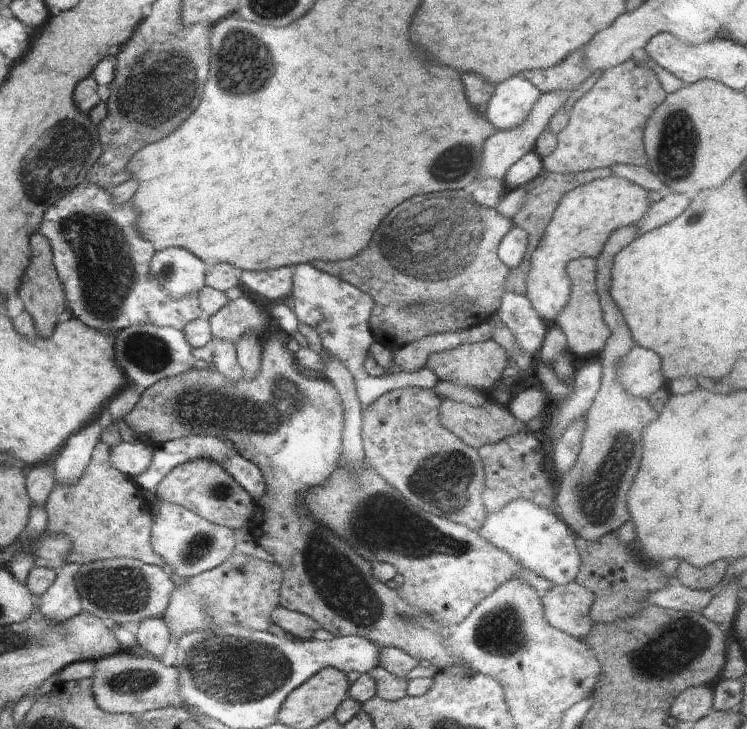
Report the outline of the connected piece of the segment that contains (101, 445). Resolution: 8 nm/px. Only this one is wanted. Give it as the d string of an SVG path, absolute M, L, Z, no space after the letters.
M100 440L94 447L88 466L73 483L56 483L44 505L47 510L48 524L46 531L50 533L64 533L70 537L72 550L66 563L78 563L79 565L92 564L92 561L110 560L112 557L130 557L138 559L149 565L161 566L173 580L176 587L187 583L189 578L178 576L167 565L159 554L151 547L151 528L154 514L149 501L143 491L132 477L122 474L109 463L109 446Z

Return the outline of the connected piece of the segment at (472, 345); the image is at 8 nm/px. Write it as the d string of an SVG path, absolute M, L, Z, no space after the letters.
M493 339L482 342L466 342L441 353L432 353L427 357L425 366L437 376L438 380L448 380L452 384L470 386L478 391L492 388L502 377L506 368L507 354L503 347Z

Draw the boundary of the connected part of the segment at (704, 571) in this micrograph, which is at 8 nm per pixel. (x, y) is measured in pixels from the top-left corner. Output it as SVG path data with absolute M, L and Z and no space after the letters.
M724 560L710 564L708 568L696 568L688 562L680 562L676 578L691 589L709 589L721 583L726 576L728 564Z

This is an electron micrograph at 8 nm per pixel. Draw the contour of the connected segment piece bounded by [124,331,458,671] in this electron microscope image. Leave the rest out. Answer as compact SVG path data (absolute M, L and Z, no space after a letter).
M267 331L263 337L261 361L255 377L230 380L222 376L218 369L194 368L174 375L156 384L142 389L141 397L134 410L124 415L124 422L134 432L139 441L153 447L161 443L188 436L188 434L210 434L228 438L234 448L254 462L266 482L266 492L256 502L253 517L248 530L258 546L262 546L268 554L272 554L273 562L283 572L282 586L279 588L279 606L313 618L321 628L335 634L336 637L354 635L371 640L379 647L396 647L417 661L425 660L442 669L458 664L458 660L443 645L445 636L452 632L453 627L444 628L437 623L425 610L408 604L399 596L395 585L380 582L372 574L371 562L360 558L356 550L352 550L344 540L312 518L307 509L306 498L308 488L319 487L328 476L336 470L340 460L342 446L342 426L344 426L343 399L334 385L323 382L320 378L306 377L298 370L294 362L294 354L287 349L291 337L283 331Z

